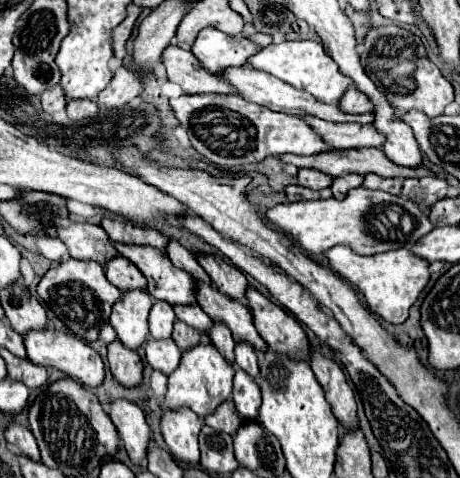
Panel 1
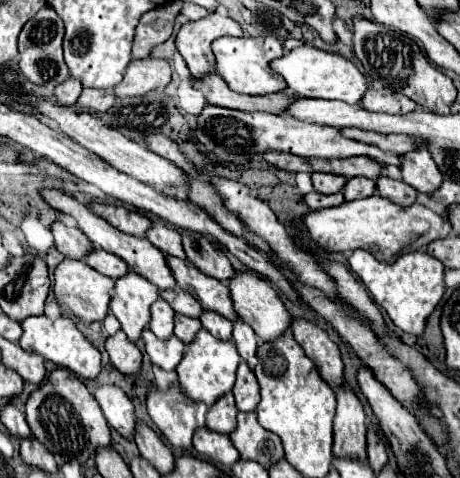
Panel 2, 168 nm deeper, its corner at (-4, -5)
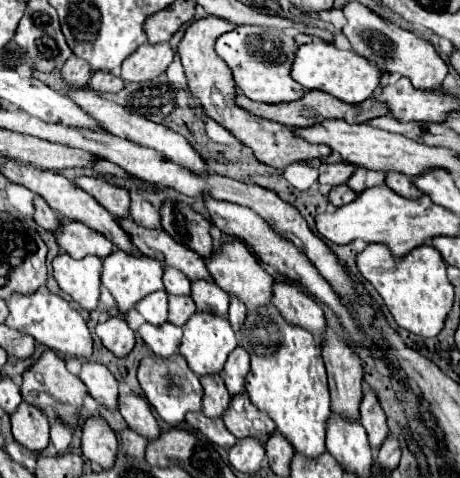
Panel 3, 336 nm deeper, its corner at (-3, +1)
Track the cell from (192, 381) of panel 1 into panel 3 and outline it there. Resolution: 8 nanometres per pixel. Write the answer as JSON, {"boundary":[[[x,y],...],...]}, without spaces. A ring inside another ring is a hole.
{"boundary":[[[196,312],[190,316],[190,320],[184,324],[184,336],[180,342],[180,354],[186,358],[192,372],[198,376],[204,374],[216,374],[222,372],[222,364],[226,362],[228,354],[238,346],[234,330],[230,328],[230,322],[222,316],[210,314],[210,312]]]}

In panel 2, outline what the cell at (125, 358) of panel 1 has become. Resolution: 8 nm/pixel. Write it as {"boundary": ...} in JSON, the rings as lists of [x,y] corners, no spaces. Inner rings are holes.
{"boundary":[[[117,332],[115,336],[109,336],[105,342],[105,348],[109,352],[109,358],[113,362],[113,366],[127,376],[139,374],[141,370],[141,352],[139,348],[127,340],[127,336],[123,332]]]}

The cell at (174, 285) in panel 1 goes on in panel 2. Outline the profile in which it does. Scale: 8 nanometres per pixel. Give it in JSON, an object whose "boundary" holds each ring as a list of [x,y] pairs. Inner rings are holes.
{"boundary":[[[43,190],[41,194],[43,194],[43,198],[45,198],[53,208],[61,210],[63,214],[73,216],[73,218],[77,220],[79,228],[87,234],[87,238],[93,242],[95,248],[99,246],[99,248],[103,248],[105,252],[111,252],[111,254],[123,258],[133,272],[137,272],[139,276],[145,276],[149,282],[155,282],[155,286],[157,286],[161,292],[163,292],[163,290],[175,290],[175,288],[177,288],[175,278],[173,278],[173,274],[171,274],[171,268],[167,266],[167,256],[165,256],[159,248],[151,246],[151,242],[149,242],[147,238],[135,238],[135,236],[129,236],[129,234],[123,234],[123,232],[115,230],[115,228],[113,228],[111,224],[107,224],[103,218],[99,218],[99,216],[93,214],[89,208],[85,208],[83,204],[79,204],[75,198],[71,198],[69,194],[65,194],[65,192],[61,192],[61,190]]]}

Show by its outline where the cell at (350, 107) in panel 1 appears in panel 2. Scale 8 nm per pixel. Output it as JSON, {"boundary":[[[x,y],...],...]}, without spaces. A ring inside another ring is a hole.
{"boundary":[[[367,90],[361,106],[369,112],[387,112],[387,114],[405,114],[417,108],[415,102],[411,102],[409,98],[403,98],[403,94],[395,94],[393,90]]]}

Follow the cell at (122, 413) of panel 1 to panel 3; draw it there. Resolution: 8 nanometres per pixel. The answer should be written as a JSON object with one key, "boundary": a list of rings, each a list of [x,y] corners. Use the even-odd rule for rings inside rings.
{"boundary":[[[84,362],[80,372],[78,372],[78,378],[86,384],[88,394],[96,402],[100,402],[102,406],[106,406],[110,410],[116,410],[116,406],[118,406],[118,402],[116,402],[118,400],[118,382],[106,366],[96,364],[96,362]]]}

